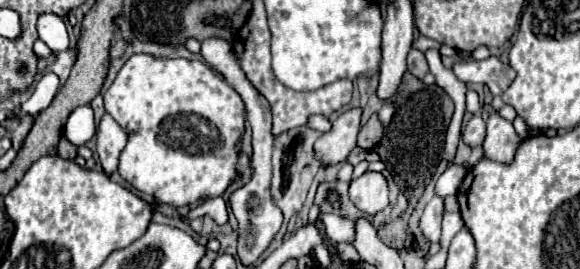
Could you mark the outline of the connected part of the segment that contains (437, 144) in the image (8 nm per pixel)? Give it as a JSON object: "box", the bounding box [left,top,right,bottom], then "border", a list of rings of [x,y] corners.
{"box":[374,75,454,205],"border":[[[408,75],[408,81],[398,87],[394,99],[396,113],[374,151],[380,155],[380,161],[392,173],[400,191],[408,197],[408,203],[414,205],[424,193],[424,187],[430,183],[432,175],[436,173],[438,163],[442,161],[444,135],[454,113],[454,103],[444,89],[440,89],[438,85],[424,85],[412,75]]]}

